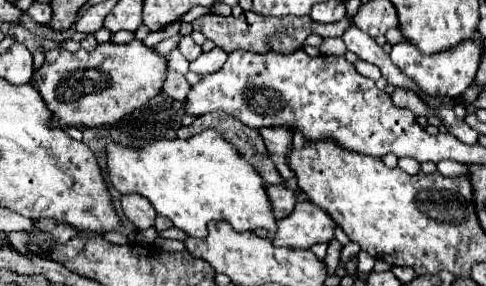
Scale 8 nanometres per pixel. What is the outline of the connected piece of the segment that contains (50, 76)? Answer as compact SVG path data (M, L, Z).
M142 40L128 44L98 44L92 52L68 52L56 48L46 52L44 66L34 72L34 88L42 90L56 126L108 126L116 124L136 108L162 92L168 72L168 58Z

